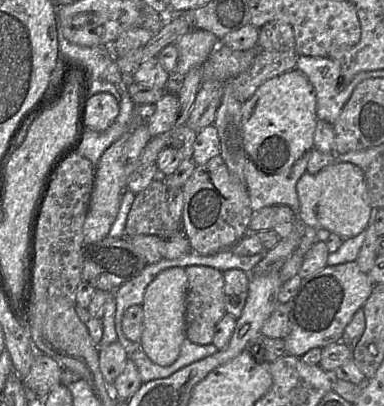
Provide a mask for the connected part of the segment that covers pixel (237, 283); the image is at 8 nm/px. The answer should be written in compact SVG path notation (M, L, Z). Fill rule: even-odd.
M240 269L223 271L224 304L227 314L238 320L248 297L249 274Z

